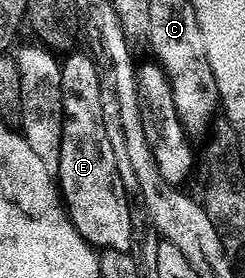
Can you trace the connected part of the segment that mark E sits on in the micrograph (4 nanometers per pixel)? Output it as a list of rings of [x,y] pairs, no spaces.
[[[68,51],[59,65],[63,95],[63,129],[57,173],[59,195],[67,210],[67,219],[92,248],[131,252],[133,222],[129,218],[125,186],[121,186],[121,174],[117,174],[121,160],[116,145],[115,148],[111,145],[111,136],[103,121],[103,88],[99,85],[99,68],[79,51]]]

